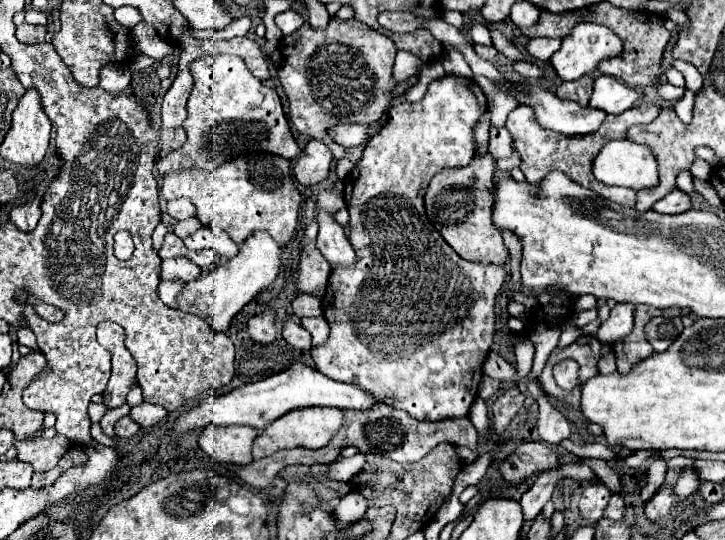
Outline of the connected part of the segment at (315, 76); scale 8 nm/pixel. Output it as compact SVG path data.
M293 2L305 24L291 36L283 36L279 52L283 56L277 70L277 78L289 100L289 120L299 134L311 132L311 138L325 142L327 128L339 122L373 124L381 118L381 112L389 108L391 92L397 86L393 78L395 46L393 42L369 30L359 20L339 20L331 16L327 28L311 28L307 24L307 8L301 2Z

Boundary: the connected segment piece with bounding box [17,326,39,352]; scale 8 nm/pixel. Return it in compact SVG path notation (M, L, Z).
M25 326L25 328L19 328L17 336L19 336L19 344L29 346L33 352L39 352L39 346L37 346L37 342L35 342L35 336L33 336L33 332L31 332L27 326Z

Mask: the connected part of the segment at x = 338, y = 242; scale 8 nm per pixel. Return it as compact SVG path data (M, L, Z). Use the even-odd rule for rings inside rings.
M317 210L315 220L317 220L317 226L319 226L317 248L329 260L331 268L351 266L355 262L355 250L351 248L343 226L327 210Z

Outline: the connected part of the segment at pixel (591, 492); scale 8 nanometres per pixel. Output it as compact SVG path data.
M589 486L583 490L581 500L579 500L579 514L589 520L589 522L597 522L603 512L605 506L609 502L609 490L605 486Z

